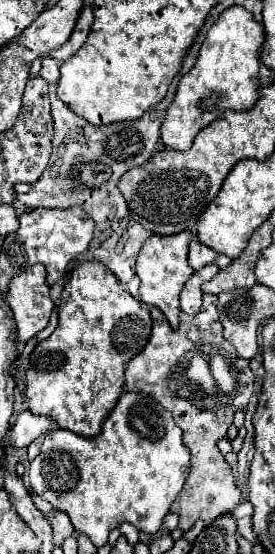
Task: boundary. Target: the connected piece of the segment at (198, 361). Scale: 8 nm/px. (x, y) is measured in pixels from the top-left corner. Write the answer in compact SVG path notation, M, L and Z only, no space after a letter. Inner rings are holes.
M204 296L204 304L202 304L198 314L188 316L188 314L182 312L178 330L172 330L168 326L168 320L164 318L164 314L160 310L150 308L150 314L152 314L152 320L154 320L150 340L144 346L144 350L126 364L126 388L124 390L144 394L144 396L152 398L154 402L162 404L172 414L174 422L182 428L184 444L190 448L190 454L192 454L190 474L188 474L188 478L184 482L182 492L178 494L176 502L172 504L172 512L176 512L180 516L180 524L178 524L180 530L190 530L196 520L202 520L208 526L216 518L220 518L224 514L234 514L236 506L240 502L244 502L242 492L236 490L236 486L234 486L232 468L226 464L226 460L220 454L216 442L226 436L226 430L232 424L232 416L236 414L236 410L246 408L246 404L250 402L250 396L252 396L252 390L254 390L254 374L250 370L250 360L236 358L234 346L228 340L224 340L222 326L220 326L220 320L218 320L216 300L218 300L216 296ZM214 356L222 356L226 360L224 380L216 380L216 376L212 374L210 360Z

